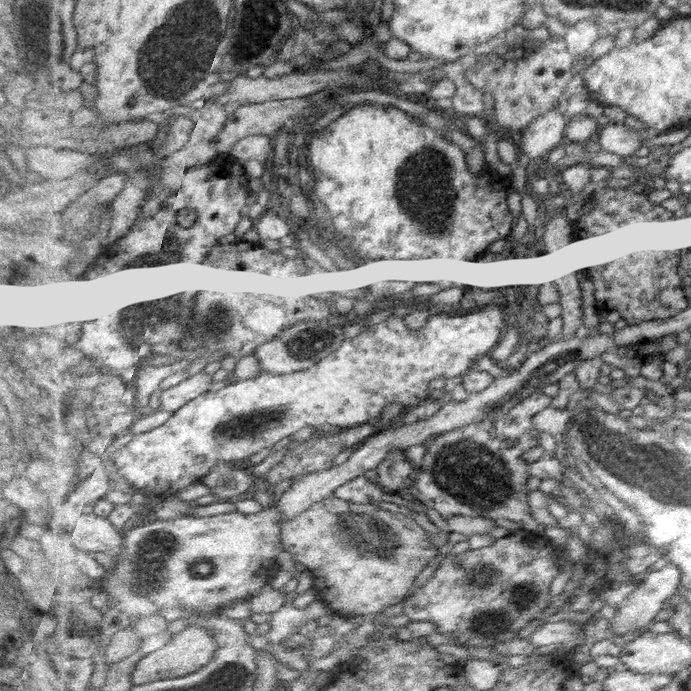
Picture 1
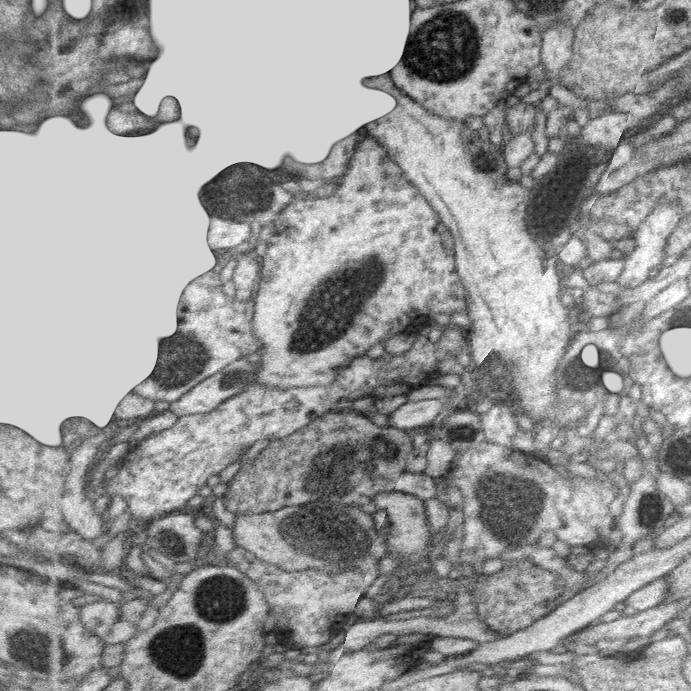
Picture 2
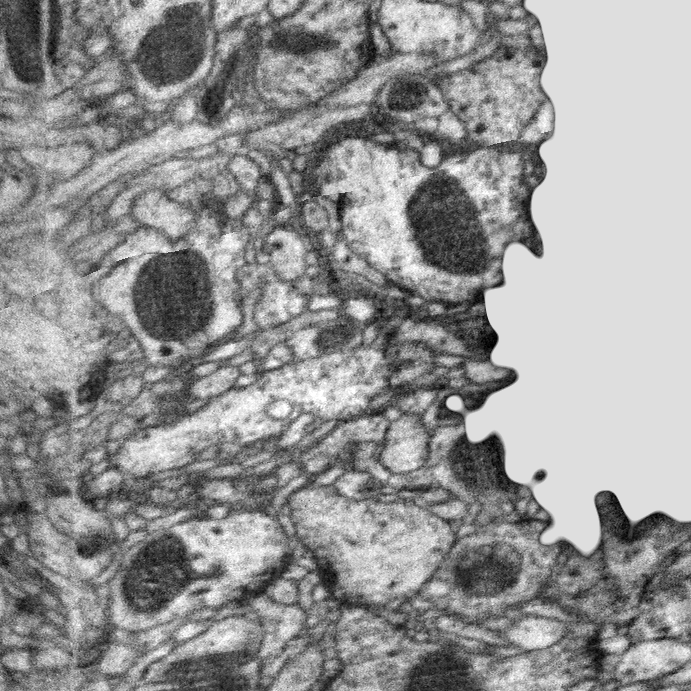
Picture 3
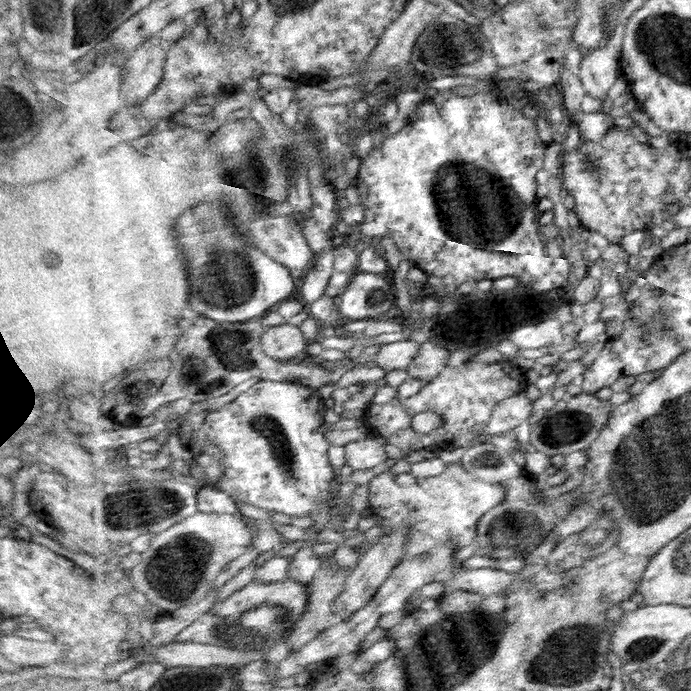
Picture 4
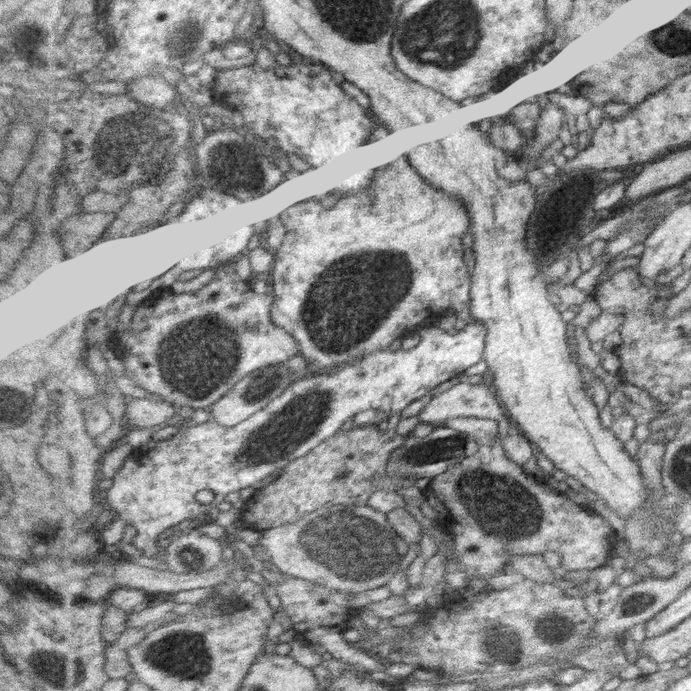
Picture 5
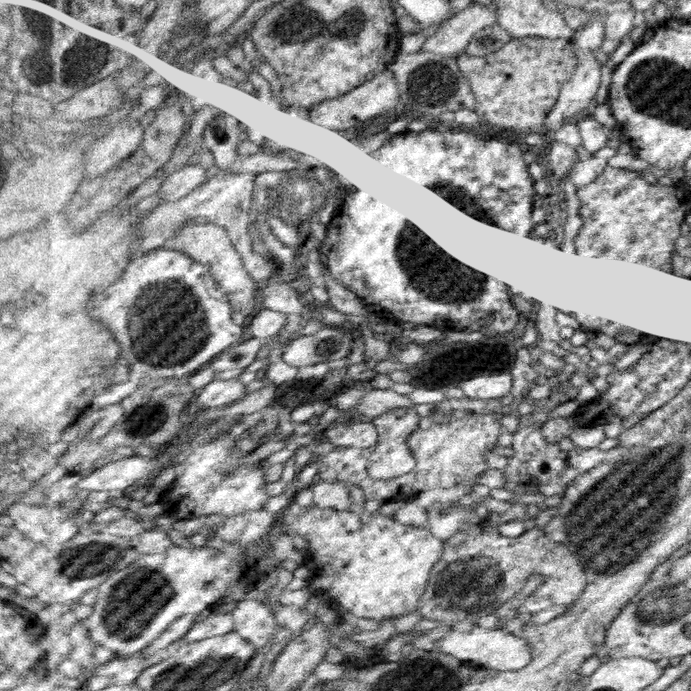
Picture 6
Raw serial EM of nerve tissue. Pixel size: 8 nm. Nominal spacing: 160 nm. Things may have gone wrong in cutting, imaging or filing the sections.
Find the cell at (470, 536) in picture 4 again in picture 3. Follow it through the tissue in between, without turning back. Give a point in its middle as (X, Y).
(381, 550)

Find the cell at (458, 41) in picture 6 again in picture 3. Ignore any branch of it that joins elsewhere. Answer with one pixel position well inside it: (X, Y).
(364, 89)

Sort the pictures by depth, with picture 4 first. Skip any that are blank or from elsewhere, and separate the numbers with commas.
4, 6, 3, 1, 5, 2

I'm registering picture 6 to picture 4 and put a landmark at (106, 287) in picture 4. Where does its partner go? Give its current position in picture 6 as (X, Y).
(61, 343)

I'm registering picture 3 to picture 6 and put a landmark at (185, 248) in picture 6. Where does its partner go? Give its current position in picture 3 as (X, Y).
(179, 235)

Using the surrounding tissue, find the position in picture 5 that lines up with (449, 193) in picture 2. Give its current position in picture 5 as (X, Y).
(461, 198)

